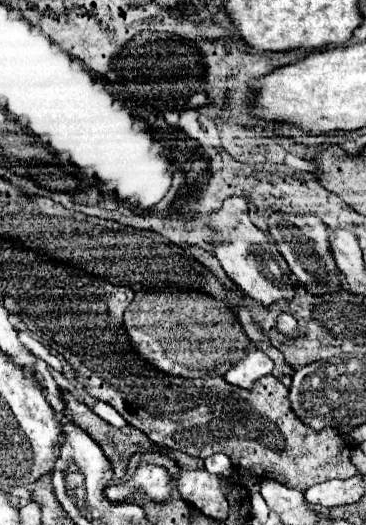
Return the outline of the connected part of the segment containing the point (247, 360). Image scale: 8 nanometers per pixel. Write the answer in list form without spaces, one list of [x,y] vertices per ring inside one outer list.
[[[249,344],[247,348],[243,348],[243,356],[241,356],[241,360],[237,362],[237,366],[233,366],[233,368],[225,374],[225,380],[231,382],[233,386],[251,390],[253,384],[255,384],[261,376],[271,374],[271,370],[273,370],[273,362],[271,362],[263,352],[259,352],[253,344]]]

